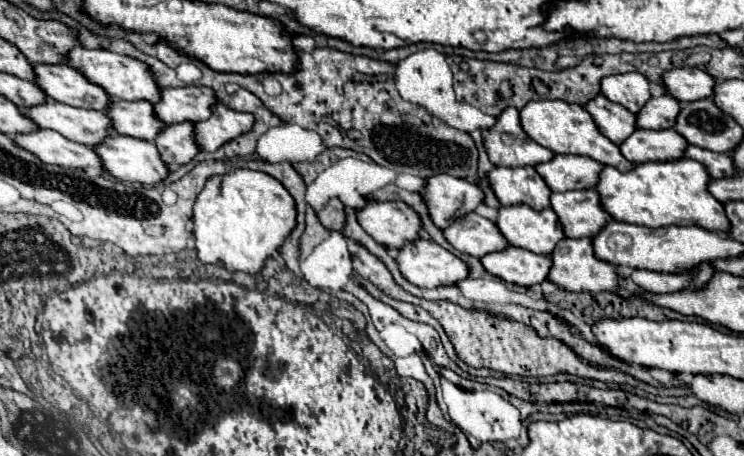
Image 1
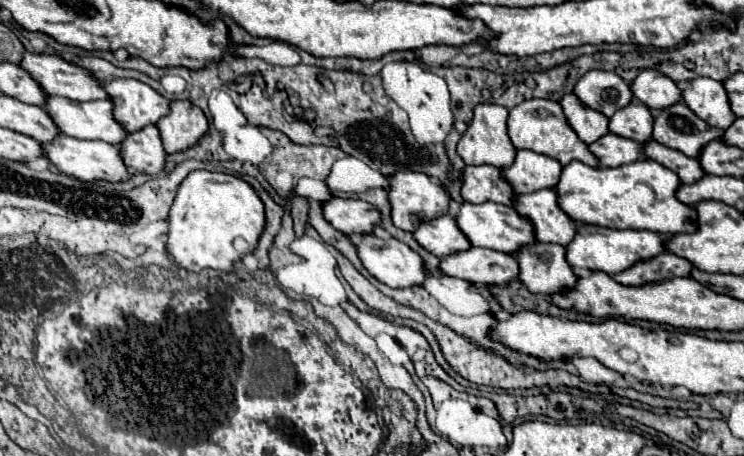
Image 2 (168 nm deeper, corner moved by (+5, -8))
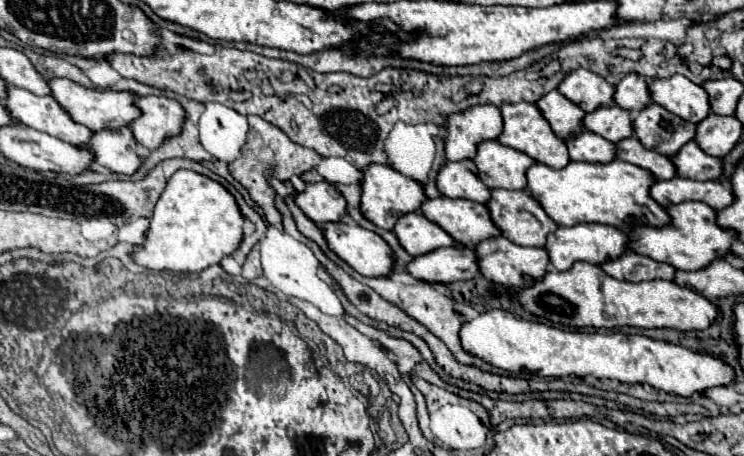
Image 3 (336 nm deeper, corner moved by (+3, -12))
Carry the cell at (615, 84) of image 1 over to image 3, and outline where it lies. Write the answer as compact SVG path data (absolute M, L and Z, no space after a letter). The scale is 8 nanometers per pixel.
M587 68L571 72L571 76L559 84L559 92L585 112L595 112L601 106L615 106L615 84Z

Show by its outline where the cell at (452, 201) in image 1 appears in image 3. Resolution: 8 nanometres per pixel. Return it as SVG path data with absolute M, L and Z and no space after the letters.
M371 164L371 168L367 168L363 172L361 188L363 188L361 212L375 226L385 228L385 230L393 230L393 226L397 224L401 214L419 212L421 204L427 200L427 194L417 180L411 180L409 176L403 176L401 172L395 172L391 166L381 166L381 164Z

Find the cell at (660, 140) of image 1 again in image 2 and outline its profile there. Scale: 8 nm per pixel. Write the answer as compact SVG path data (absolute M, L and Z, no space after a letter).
M605 134L593 144L587 146L593 156L597 156L599 166L621 166L635 160L641 160L641 144L629 138L621 138L617 134Z

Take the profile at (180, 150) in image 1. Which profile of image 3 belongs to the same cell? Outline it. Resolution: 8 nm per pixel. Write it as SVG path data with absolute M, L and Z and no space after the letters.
M129 128L99 130L87 144L95 154L95 162L117 174L135 174L143 164L143 156L137 154L137 140Z

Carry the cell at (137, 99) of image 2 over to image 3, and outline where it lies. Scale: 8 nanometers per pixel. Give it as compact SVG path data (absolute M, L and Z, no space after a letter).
M53 78L53 80L49 80L49 84L51 84L51 96L55 100L59 100L59 104L63 104L63 108L71 114L71 118L79 124L87 124L95 132L129 126L135 118L141 116L141 110L135 104L137 94L133 94L133 92L119 92L113 88L101 88L101 90L87 88L73 80L67 80L67 78Z

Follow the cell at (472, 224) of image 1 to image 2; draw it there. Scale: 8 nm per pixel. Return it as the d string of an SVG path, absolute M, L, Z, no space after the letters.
M443 214L437 216L433 220L425 220L421 222L415 232L413 238L433 256L449 256L453 252L471 248L469 240L465 240L465 234L457 228L457 222L451 214Z

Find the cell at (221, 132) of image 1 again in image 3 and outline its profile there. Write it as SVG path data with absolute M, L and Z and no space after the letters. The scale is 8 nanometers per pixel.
M143 96L137 98L137 104L141 116L135 124L129 124L129 128L135 132L135 140L141 146L157 150L167 138L181 134L187 112L177 100L165 96Z

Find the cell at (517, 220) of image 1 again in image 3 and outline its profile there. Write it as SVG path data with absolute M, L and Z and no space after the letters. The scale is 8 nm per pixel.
M447 196L425 200L421 214L439 224L457 244L471 250L491 236L501 236L501 230L491 220L489 208L471 200L453 200Z

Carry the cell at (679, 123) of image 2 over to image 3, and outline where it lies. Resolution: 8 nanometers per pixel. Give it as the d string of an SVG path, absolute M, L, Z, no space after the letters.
M649 104L633 122L635 136L649 150L665 156L675 156L687 142L695 140L697 126L673 112L667 112L659 104Z

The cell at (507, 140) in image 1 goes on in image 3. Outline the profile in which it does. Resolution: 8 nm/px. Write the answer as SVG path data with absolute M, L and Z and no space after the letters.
M473 106L461 114L451 114L447 120L445 152L447 160L459 162L475 158L477 144L497 140L503 132L503 116L497 106Z

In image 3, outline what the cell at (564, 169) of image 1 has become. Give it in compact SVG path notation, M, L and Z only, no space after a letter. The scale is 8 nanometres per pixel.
M483 142L479 144L479 152L473 160L479 168L479 178L489 188L505 188L505 190L525 190L527 188L527 168L537 162L509 146L499 142Z

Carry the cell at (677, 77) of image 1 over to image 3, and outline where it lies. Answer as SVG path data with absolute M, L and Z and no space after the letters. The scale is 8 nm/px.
M627 74L619 84L615 92L615 102L629 110L629 112L641 112L651 104L651 90L647 84L647 78L641 74Z

